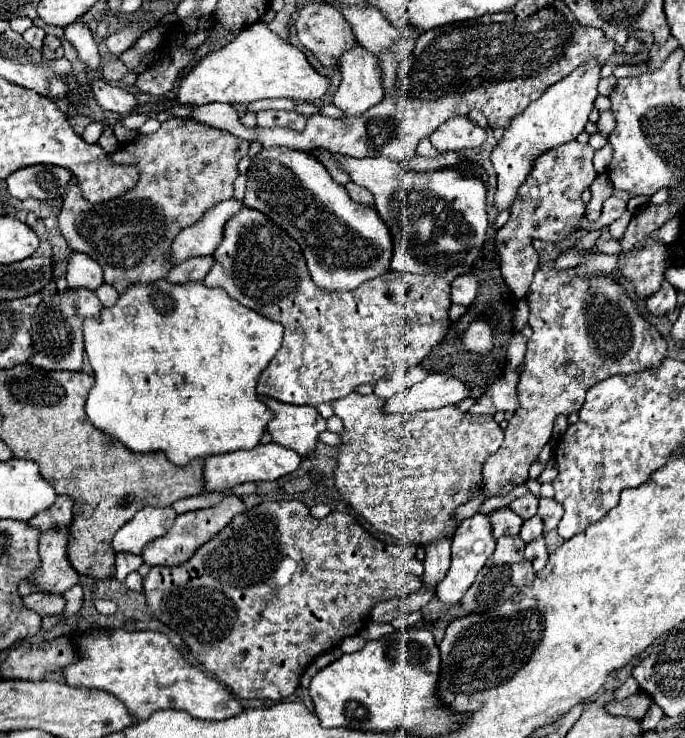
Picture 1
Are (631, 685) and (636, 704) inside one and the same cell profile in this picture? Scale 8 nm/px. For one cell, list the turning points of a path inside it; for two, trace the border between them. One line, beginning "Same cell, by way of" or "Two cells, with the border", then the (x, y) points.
Two cells, with the border (612, 698), (614, 700), (622, 701), (627, 699), (627, 697), (630, 697), (631, 695), (638, 693), (640, 690)

